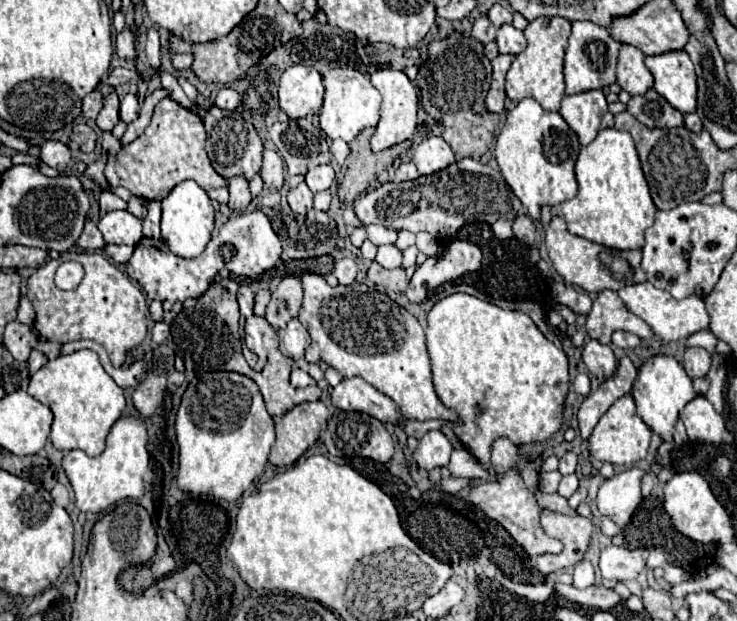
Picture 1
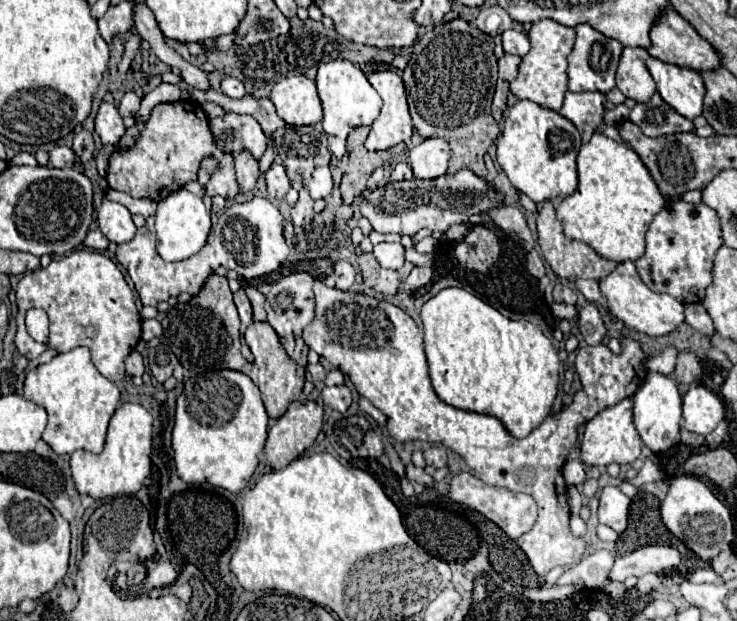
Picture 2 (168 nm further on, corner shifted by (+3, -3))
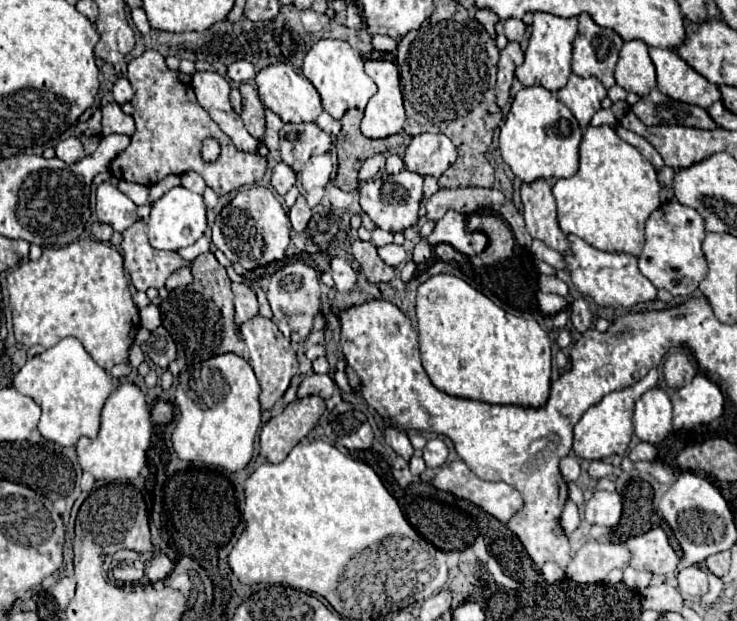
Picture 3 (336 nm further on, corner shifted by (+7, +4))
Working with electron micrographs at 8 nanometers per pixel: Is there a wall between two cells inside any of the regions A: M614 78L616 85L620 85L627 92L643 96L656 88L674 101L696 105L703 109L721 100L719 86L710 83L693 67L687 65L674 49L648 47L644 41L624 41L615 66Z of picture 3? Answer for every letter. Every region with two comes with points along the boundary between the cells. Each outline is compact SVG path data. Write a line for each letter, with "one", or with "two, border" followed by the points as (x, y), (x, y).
A: two, border (648, 47), (647, 51), (655, 69), (656, 87)

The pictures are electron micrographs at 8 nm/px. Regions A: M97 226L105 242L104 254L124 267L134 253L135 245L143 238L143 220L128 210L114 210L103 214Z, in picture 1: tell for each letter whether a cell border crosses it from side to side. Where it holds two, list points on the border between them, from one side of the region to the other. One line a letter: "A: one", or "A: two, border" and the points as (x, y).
A: two, border (105, 243), (113, 242), (118, 245), (124, 243), (134, 246)

